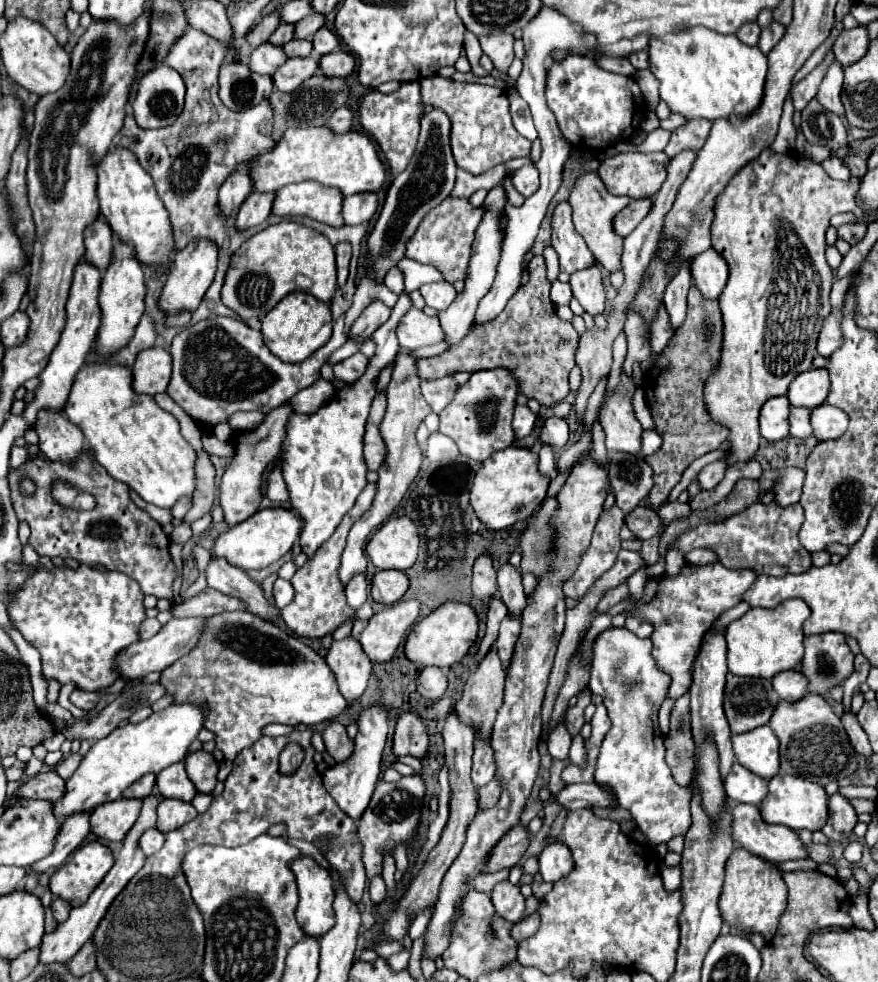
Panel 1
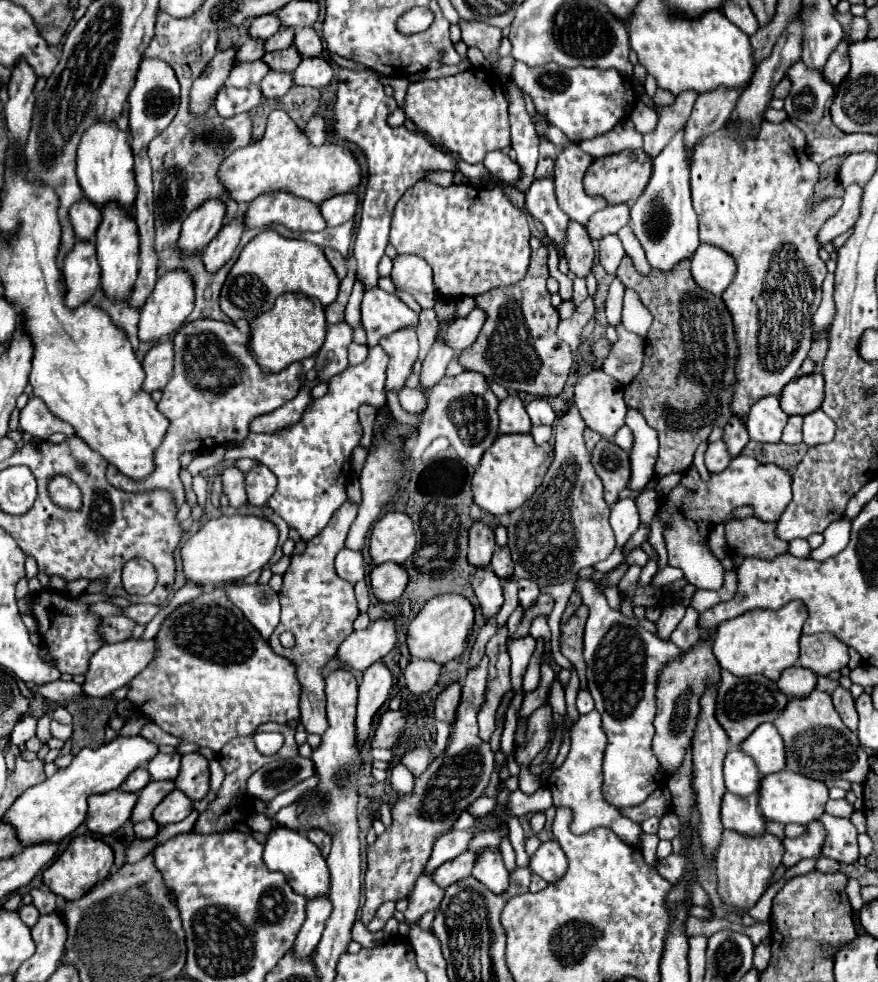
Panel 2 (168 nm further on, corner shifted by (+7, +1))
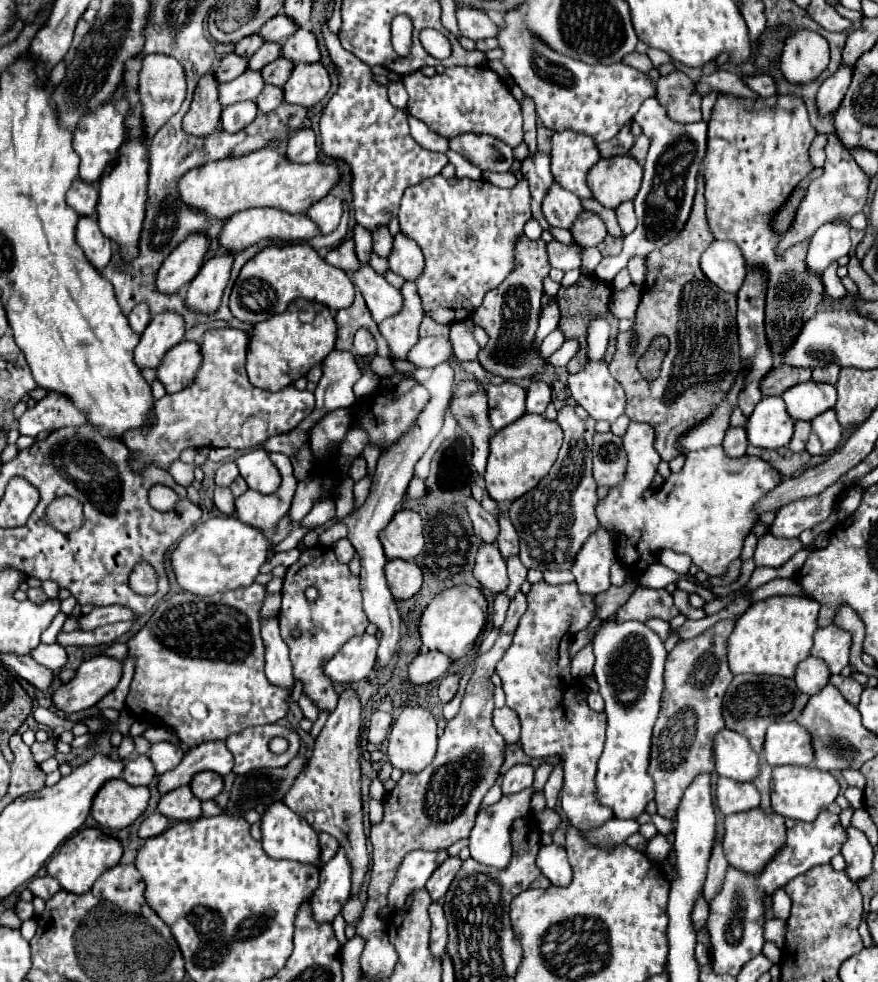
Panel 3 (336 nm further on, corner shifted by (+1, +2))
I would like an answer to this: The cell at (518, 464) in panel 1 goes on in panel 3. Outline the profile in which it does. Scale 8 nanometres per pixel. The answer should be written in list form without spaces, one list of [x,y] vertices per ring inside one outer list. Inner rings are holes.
[[[526,412],[522,420],[516,420],[514,424],[498,430],[490,438],[490,456],[484,474],[490,498],[494,498],[498,504],[510,504],[528,490],[532,490],[556,462],[560,446],[562,430],[558,428],[558,422],[546,420],[544,416],[534,416]]]

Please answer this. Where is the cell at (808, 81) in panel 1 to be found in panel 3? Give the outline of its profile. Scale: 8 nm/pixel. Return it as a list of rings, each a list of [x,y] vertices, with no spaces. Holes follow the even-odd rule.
[[[742,74],[740,78],[742,78],[742,80],[746,82],[746,86],[748,86],[750,90],[754,90],[758,96],[772,96],[772,94],[776,94],[776,84],[774,84],[774,78],[772,78],[772,76],[766,76],[766,74],[746,76],[746,74]]]

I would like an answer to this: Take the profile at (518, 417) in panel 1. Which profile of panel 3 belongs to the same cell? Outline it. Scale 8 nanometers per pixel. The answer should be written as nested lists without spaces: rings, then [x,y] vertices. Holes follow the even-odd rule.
[[[504,382],[500,386],[488,386],[488,412],[494,430],[500,430],[516,422],[526,412],[526,390],[518,384]]]

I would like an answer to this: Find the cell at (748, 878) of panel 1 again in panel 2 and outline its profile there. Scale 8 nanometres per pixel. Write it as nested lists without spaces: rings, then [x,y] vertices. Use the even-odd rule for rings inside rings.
[[[724,831],[724,839],[716,853],[716,875],[720,879],[718,895],[724,903],[740,907],[744,911],[752,909],[762,893],[770,887],[770,879],[776,867],[782,863],[784,845],[770,833],[762,837],[742,837],[736,831]]]

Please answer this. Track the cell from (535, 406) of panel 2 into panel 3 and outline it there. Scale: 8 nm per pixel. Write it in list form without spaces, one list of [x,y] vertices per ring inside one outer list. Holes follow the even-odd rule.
[[[542,380],[538,382],[532,382],[526,390],[526,410],[532,412],[532,414],[544,414],[548,402],[552,400],[550,398],[550,386]]]

